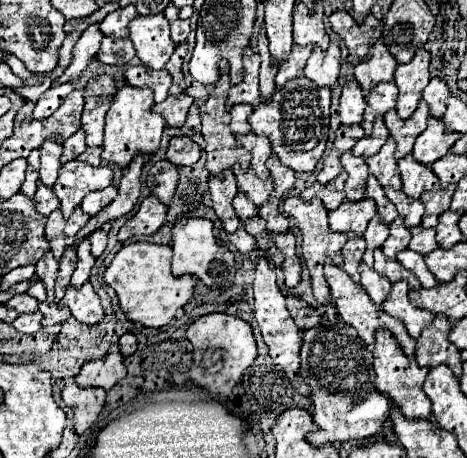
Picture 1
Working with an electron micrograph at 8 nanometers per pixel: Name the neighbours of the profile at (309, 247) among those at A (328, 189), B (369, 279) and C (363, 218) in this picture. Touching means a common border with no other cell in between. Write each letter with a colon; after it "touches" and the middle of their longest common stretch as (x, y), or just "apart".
A: touches (318, 198)
B: apart
C: touches (330, 227)

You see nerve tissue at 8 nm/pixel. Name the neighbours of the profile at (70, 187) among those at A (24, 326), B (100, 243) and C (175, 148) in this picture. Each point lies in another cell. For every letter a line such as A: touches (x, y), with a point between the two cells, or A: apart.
A: apart
B: apart
C: apart

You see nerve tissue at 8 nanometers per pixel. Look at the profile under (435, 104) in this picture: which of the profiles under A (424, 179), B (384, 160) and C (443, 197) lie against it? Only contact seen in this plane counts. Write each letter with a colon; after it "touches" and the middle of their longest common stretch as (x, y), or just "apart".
A: apart
B: apart
C: apart

